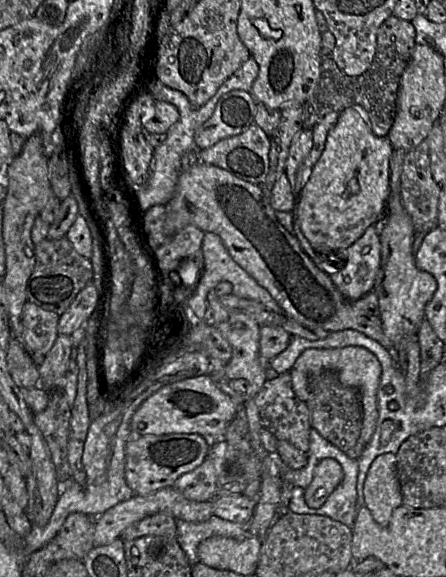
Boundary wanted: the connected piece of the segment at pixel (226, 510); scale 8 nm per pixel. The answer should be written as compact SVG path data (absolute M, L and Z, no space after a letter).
M244 494L222 495L214 498L212 502L214 515L240 524L245 524L252 519L258 503L257 499Z

